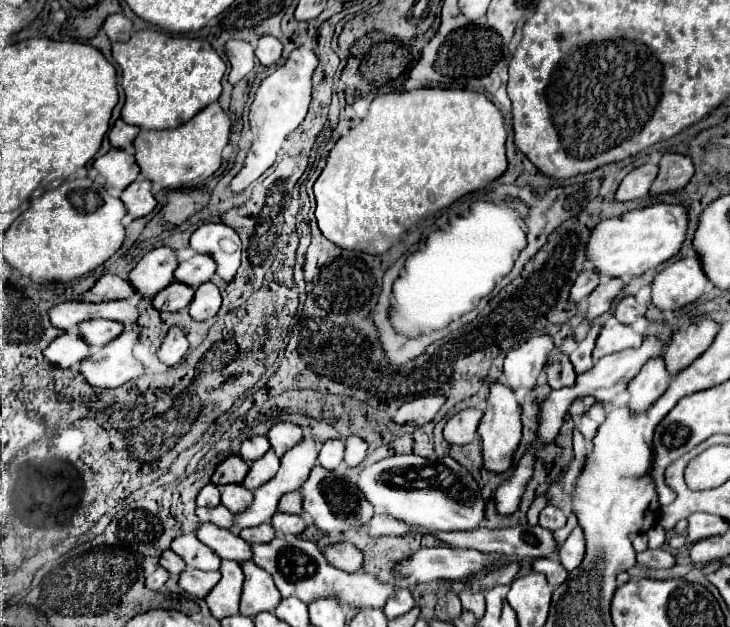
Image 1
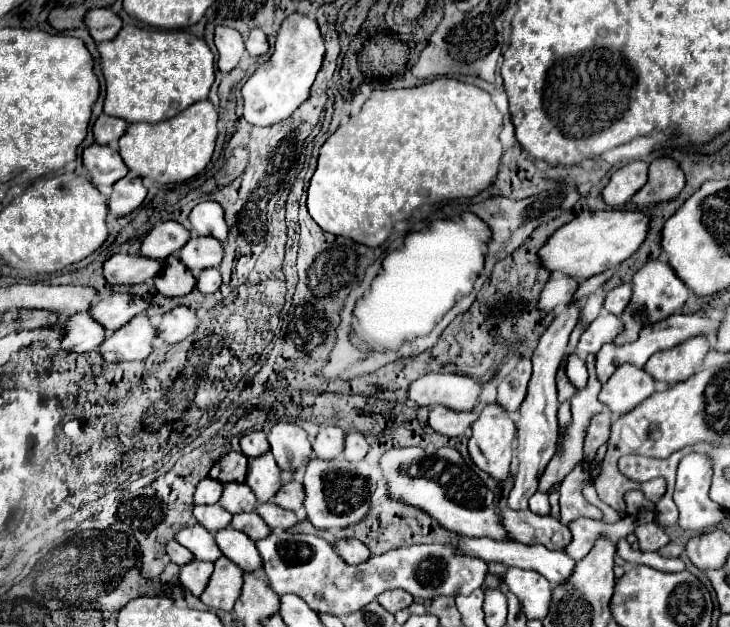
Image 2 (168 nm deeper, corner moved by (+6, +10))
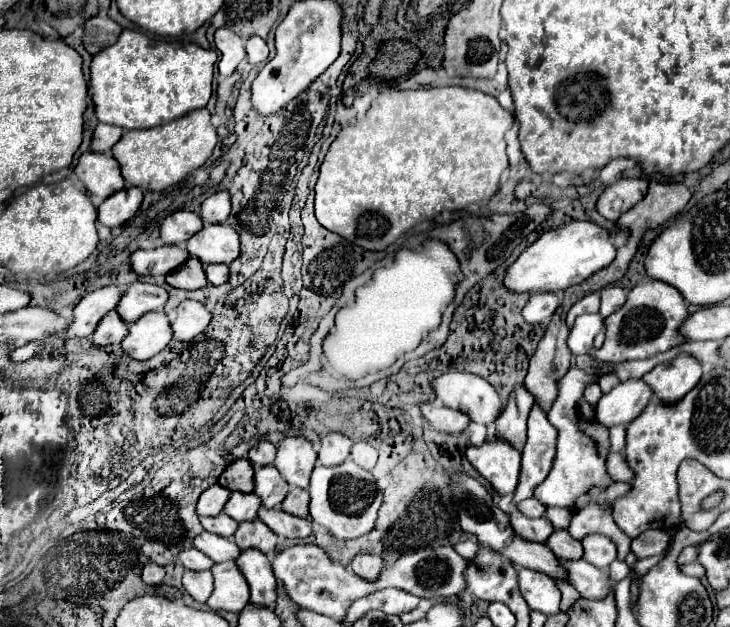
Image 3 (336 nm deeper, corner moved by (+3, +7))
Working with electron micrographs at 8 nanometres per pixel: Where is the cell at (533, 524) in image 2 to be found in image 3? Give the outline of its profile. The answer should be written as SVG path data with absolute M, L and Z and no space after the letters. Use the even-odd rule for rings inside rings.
M567 530L553 532L547 540L547 546L561 558L561 560L581 560L583 558L583 546L579 540L571 538Z

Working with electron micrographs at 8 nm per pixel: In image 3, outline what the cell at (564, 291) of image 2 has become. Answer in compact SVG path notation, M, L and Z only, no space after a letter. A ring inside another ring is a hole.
M535 292L531 294L529 302L525 304L523 308L523 318L527 324L539 324L539 326L547 326L555 308L559 306L559 296L555 294L541 294L541 292Z

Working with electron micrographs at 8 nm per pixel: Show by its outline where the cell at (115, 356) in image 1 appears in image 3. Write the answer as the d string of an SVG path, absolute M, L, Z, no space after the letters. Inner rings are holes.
M147 312L129 324L129 334L123 338L121 348L135 360L147 360L159 354L173 338L171 324L165 312Z

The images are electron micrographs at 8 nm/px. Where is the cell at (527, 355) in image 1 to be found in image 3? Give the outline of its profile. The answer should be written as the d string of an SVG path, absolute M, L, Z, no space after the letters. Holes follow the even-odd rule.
M517 386L511 394L507 406L503 408L499 420L495 422L495 434L511 444L517 450L523 450L525 432L527 432L527 416L533 406L533 396L525 390L525 386Z

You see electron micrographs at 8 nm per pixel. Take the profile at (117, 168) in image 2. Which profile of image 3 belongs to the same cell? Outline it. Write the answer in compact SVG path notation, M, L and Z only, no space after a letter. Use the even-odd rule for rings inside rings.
M83 152L75 166L75 176L91 194L99 198L109 198L111 194L125 188L119 162L111 154Z

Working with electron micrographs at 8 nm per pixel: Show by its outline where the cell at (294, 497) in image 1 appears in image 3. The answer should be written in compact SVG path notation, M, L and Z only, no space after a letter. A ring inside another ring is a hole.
M291 488L287 498L283 500L281 508L287 514L293 514L299 518L309 518L309 492L303 488Z

